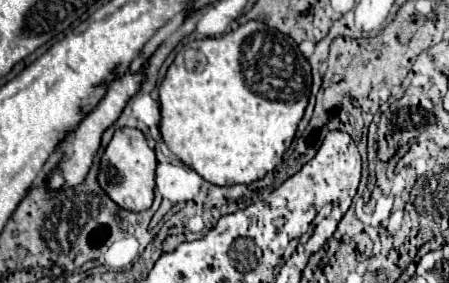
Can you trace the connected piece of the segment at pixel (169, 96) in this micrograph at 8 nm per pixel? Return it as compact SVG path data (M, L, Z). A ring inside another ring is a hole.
M250 20L224 36L192 40L176 54L158 88L162 140L186 166L216 186L252 184L282 162L308 106L310 86L312 70L298 44L264 22Z

